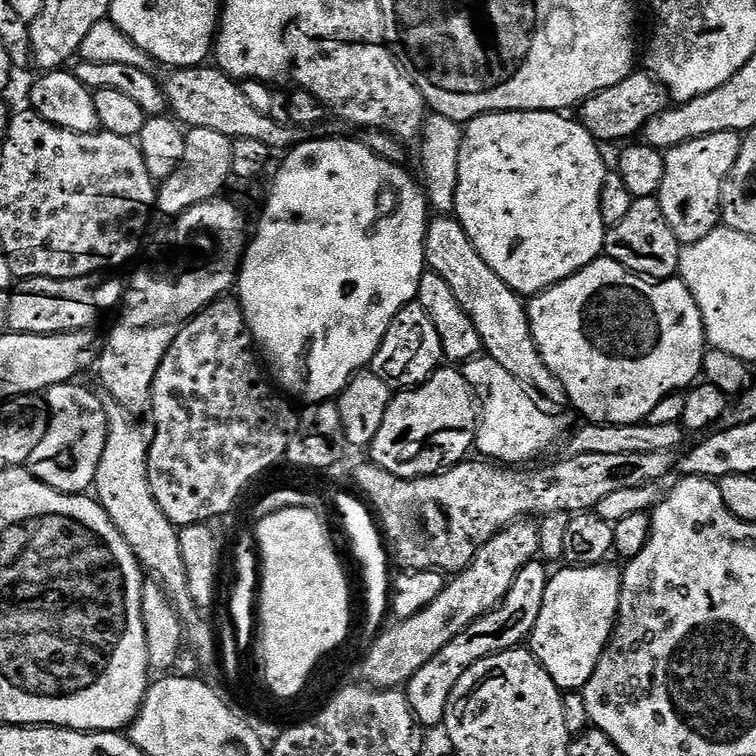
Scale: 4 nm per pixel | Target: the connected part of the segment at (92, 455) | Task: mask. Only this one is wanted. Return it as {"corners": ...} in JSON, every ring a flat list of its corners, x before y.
{"corners":[[69,382,59,384,48,389,48,412,52,417,48,420,48,433,37,439,34,454,30,454,27,469,34,478,38,478,46,486,50,486,59,492,71,492,84,494,96,483,96,471,102,458,102,452,106,446,108,437,108,415,104,412,105,401,99,400,88,388,79,388,79,383]]}

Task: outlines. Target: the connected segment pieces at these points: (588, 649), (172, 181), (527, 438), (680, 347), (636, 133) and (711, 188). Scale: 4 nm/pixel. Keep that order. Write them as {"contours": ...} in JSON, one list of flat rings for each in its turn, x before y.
{"contours":[[[607,563,585,564,583,566,564,566,561,572,551,573,546,586,546,598,542,602,542,614,538,614,538,622,530,637,530,651,536,655,536,661,544,667,546,674,554,678,554,682,562,690,582,690,586,682,590,682,590,674,598,666,602,654,606,650,608,640,616,628,616,615,620,609,621,573,608,568]],[[188,128,184,141,186,150,176,173,168,177,159,185,156,194,155,211,167,218,181,216,186,210,198,206,207,200,217,199,220,192,227,186,228,180,233,179,230,166,232,140,226,134,218,134,218,130,202,130,201,128]],[[481,354,475,360,465,362,462,371,472,388,473,397,478,401,474,448,484,455,481,457,504,466,524,466,527,460,536,460,555,446,560,436,560,424,552,417,555,415,541,407,533,393,520,384,510,370,498,366,492,356]],[[601,258,592,264,587,264,585,268,578,270,570,278,563,280,562,283,547,288,545,292,538,296,531,297,527,301,526,307,528,324,532,327,532,337,538,346,540,357,546,362,546,366,550,366,554,378,558,378,558,382,562,382,562,386,568,395,569,405,573,409,576,407,585,416,583,418,585,421,593,424,639,425,641,422,647,421,650,410,654,410,654,406,658,406,658,402,662,402,662,398,683,393,701,379,706,351,704,319,698,310,698,302,692,297,690,290,684,285,684,281,679,278,653,282,644,279,643,276,636,276,632,272,627,272,618,262]],[[634,70,629,76,622,78,622,82,618,82,618,86,610,86,590,97,589,100,584,101,582,105,582,111,584,111,582,123,584,129,598,142,605,142,604,140,624,140,620,142,628,142,639,137,646,125,658,114,662,114,665,108,669,107,669,104,668,91,653,76,646,70]],[[719,132,688,140,664,152,666,174,662,174,658,199,662,214,666,214,666,222,670,222,670,230,674,230,681,245,698,243,721,223,722,186,732,173,734,162,738,162,741,143,741,133]]]}

